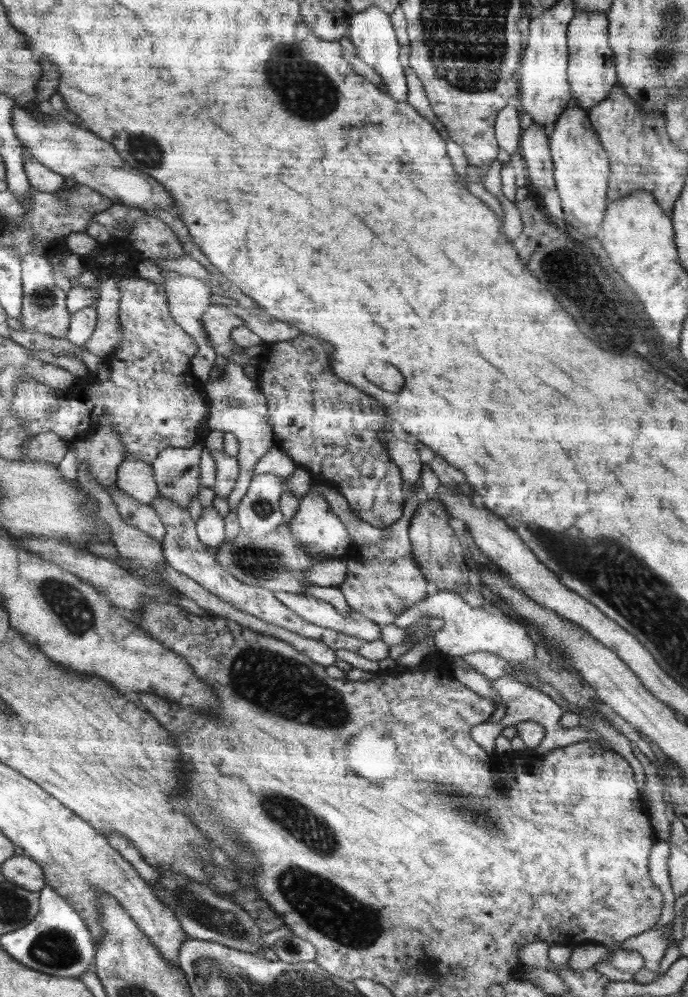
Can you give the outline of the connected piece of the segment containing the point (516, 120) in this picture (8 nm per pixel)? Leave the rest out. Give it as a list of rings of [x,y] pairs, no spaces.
[[[513,99],[497,114],[495,120],[495,137],[499,148],[506,150],[510,155],[519,151],[520,116],[517,100]]]

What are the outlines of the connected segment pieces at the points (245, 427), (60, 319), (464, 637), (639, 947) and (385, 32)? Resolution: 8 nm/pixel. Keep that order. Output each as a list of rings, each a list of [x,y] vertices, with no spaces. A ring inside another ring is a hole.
[[[238,405],[225,411],[212,408],[207,416],[206,423],[211,430],[218,429],[222,432],[232,432],[237,438],[237,455],[235,457],[239,462],[239,475],[232,492],[227,496],[230,511],[235,511],[239,500],[248,490],[256,463],[273,447],[273,430],[268,426],[265,418],[248,405]]]
[[[28,253],[21,258],[21,261],[23,303],[18,320],[22,327],[26,330],[49,334],[54,338],[66,339],[72,316],[66,306],[67,292],[56,284],[51,262],[36,253]]]
[[[458,590],[429,591],[424,600],[413,604],[404,612],[400,612],[393,622],[396,627],[406,629],[422,618],[432,616],[444,620],[444,627],[434,636],[437,650],[441,654],[462,657],[472,652],[491,652],[502,660],[507,660],[511,666],[525,662],[527,666],[537,665],[535,660],[535,643],[528,636],[527,625],[512,618],[508,612],[498,608],[496,603],[490,603],[490,611],[480,607],[471,607],[465,603]]]
[[[650,929],[642,934],[633,936],[625,940],[620,949],[628,949],[638,951],[645,960],[645,966],[656,974],[656,978],[662,974],[659,971],[660,960],[668,949],[669,940],[660,929]]]
[[[371,6],[362,12],[356,12],[349,22],[347,36],[356,46],[357,56],[367,65],[373,67],[386,83],[387,93],[400,102],[407,100],[407,80],[405,68],[399,61],[400,43],[396,38],[394,27],[391,23],[392,16],[388,16],[381,8]]]

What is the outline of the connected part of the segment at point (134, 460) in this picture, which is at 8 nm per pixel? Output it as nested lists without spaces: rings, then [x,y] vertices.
[[[135,456],[123,459],[117,470],[115,485],[134,500],[151,506],[151,502],[160,494],[153,468],[144,463]]]

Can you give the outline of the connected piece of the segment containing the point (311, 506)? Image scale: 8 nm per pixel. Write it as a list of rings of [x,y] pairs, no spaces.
[[[313,482],[308,492],[300,498],[298,510],[294,518],[288,522],[288,526],[305,551],[315,560],[315,564],[326,558],[345,556],[345,551],[353,540],[344,523],[331,511],[317,483]]]

